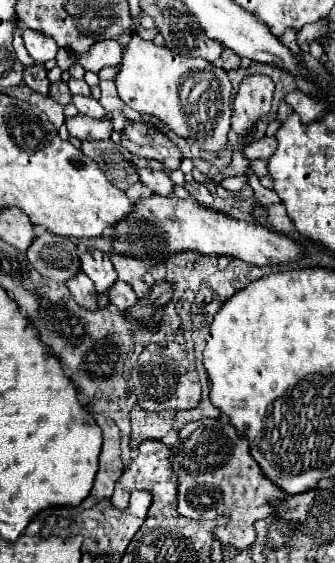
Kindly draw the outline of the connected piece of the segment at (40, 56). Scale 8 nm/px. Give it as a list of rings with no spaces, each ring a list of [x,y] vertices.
[[[31,29],[23,31],[23,41],[25,41],[29,55],[35,59],[35,63],[45,63],[47,59],[55,59],[55,55],[59,51],[57,43],[51,37],[31,31]]]

